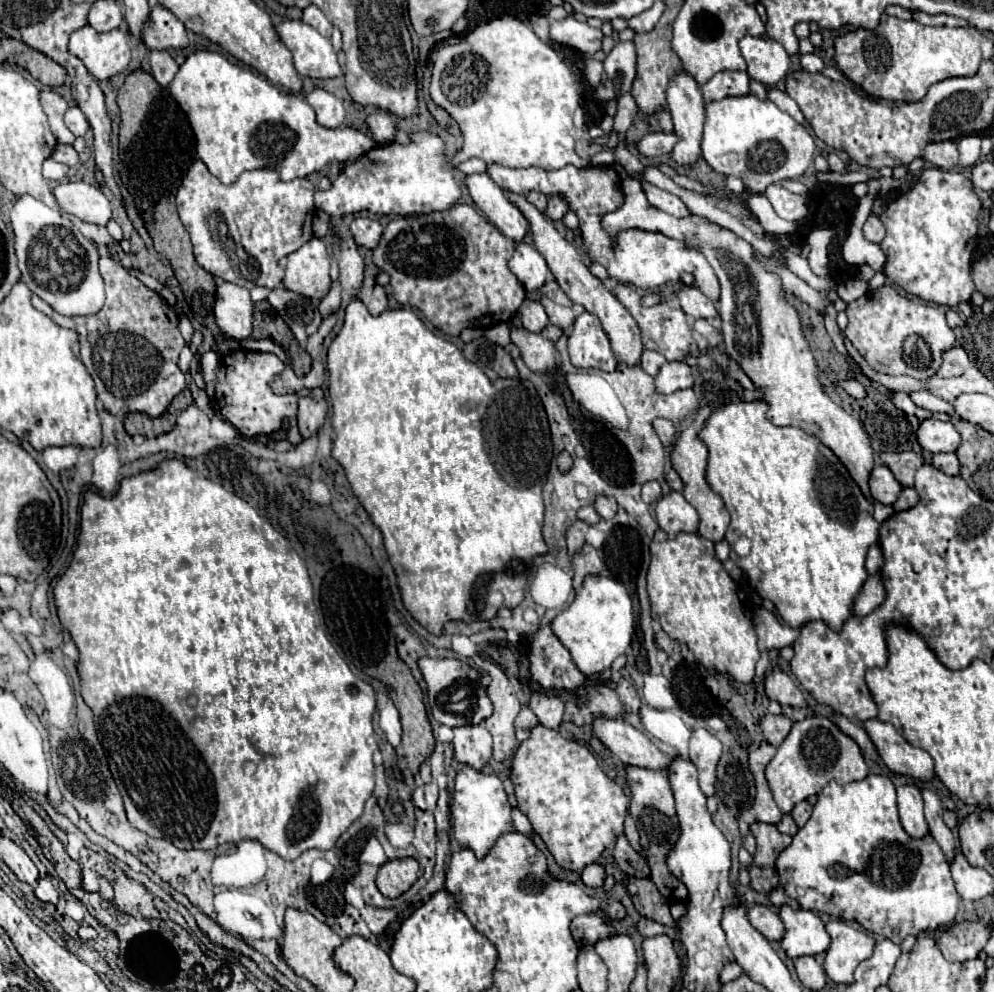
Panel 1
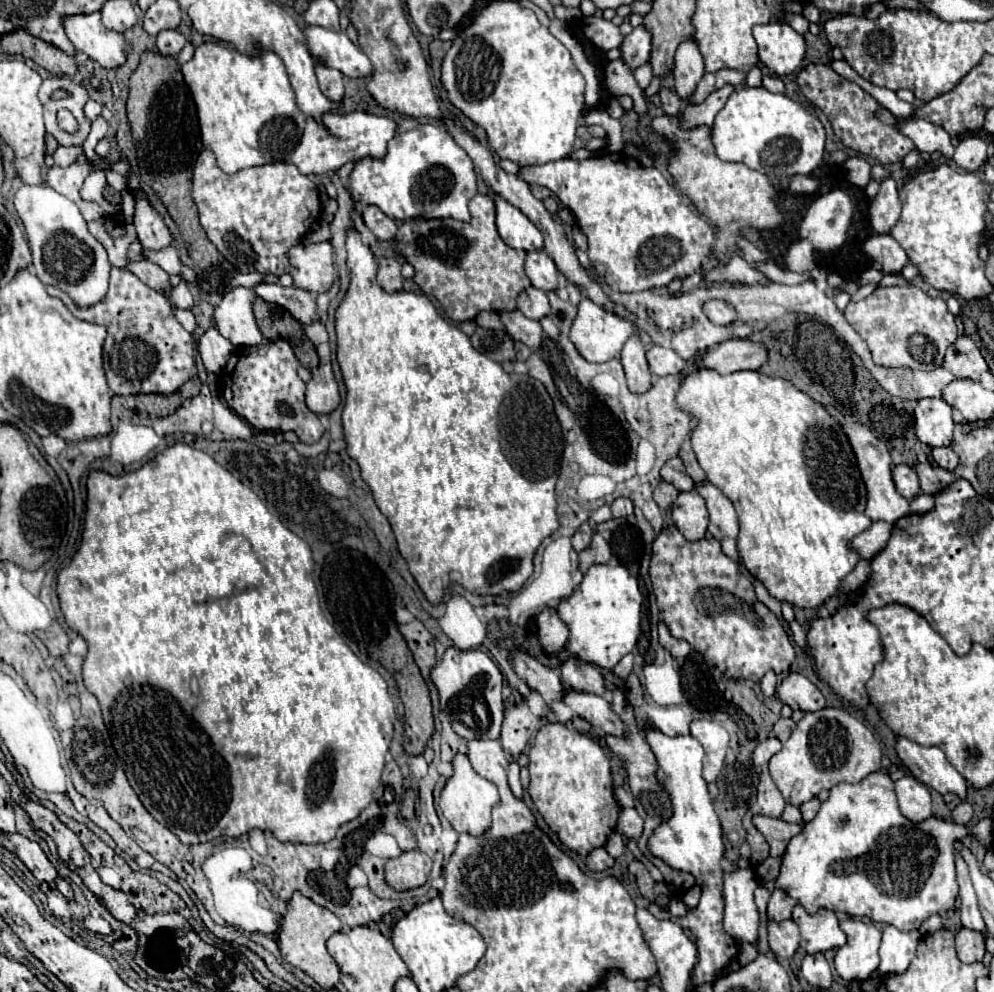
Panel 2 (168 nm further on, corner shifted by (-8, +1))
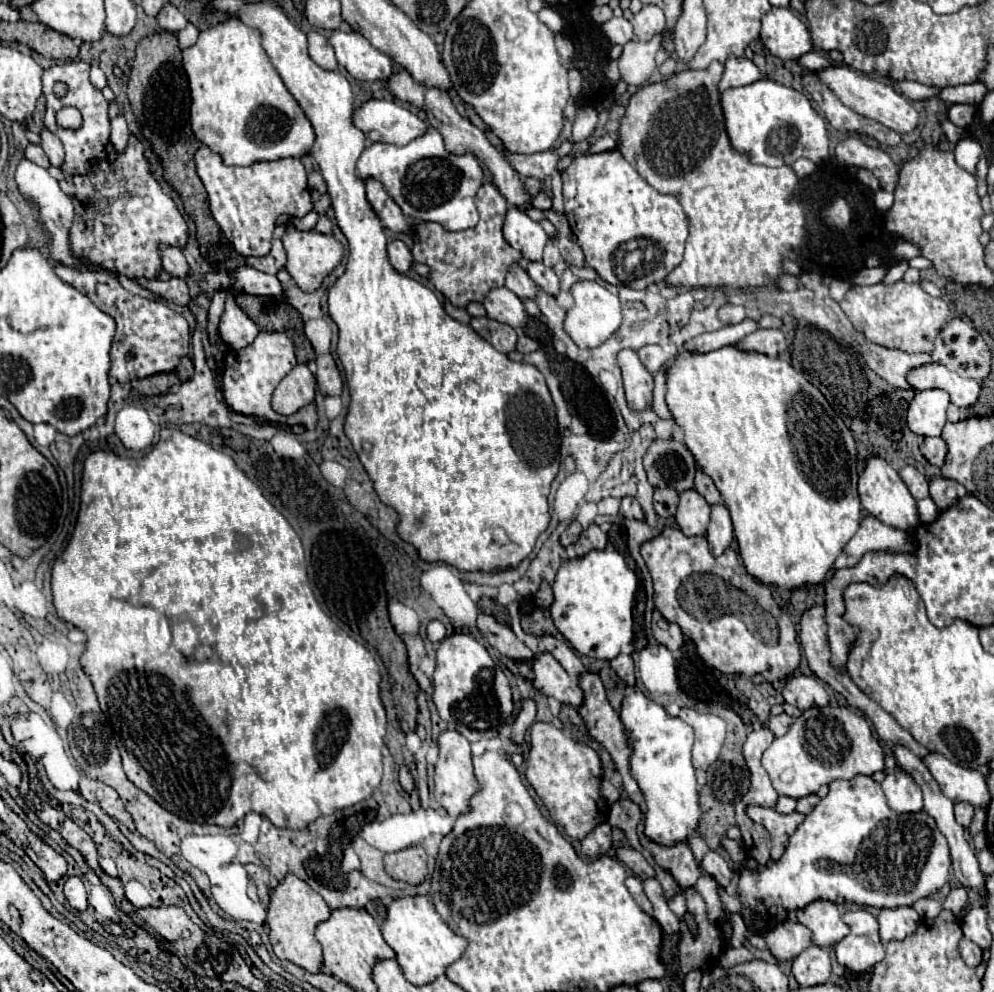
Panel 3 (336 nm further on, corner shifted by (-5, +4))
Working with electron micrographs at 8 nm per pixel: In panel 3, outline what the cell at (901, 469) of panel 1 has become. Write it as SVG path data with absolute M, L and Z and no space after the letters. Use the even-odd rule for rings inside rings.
M932 476L930 482L928 482L928 488L930 488L930 498L936 502L936 506L940 506L940 510L944 510L946 506L950 506L960 496L966 494L964 484L960 484L956 480L950 480L950 478Z

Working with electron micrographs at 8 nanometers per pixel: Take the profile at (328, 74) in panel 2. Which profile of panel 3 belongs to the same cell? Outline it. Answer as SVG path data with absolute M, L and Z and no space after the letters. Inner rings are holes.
M308 32L308 52L310 52L310 58L318 66L322 66L324 70L336 70L338 68L334 50L320 32Z

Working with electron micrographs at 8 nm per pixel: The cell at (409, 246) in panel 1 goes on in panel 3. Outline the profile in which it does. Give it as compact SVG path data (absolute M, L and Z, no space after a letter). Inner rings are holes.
M492 182L482 184L476 194L476 208L480 220L474 228L462 232L448 232L436 222L412 224L412 258L414 262L430 268L430 282L438 292L452 302L452 306L466 308L470 302L482 302L494 288L504 286L508 268L522 260L522 254L514 250L502 236L502 222L508 210L508 202L494 188Z

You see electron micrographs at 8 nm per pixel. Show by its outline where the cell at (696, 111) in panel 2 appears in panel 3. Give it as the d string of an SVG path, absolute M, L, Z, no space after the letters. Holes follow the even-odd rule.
M728 58L726 62L726 70L724 70L724 76L718 84L718 92L722 94L724 90L728 88L734 88L734 86L746 86L746 84L752 84L756 80L760 80L760 72L758 68L754 66L752 60L736 60L736 58Z

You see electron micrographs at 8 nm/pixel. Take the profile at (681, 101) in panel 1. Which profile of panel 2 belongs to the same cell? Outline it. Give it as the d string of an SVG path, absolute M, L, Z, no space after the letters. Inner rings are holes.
M695 39L681 41L675 53L675 67L673 67L677 95L681 99L687 99L695 91L703 75L705 75L705 67L703 67L703 57L699 53L697 41Z

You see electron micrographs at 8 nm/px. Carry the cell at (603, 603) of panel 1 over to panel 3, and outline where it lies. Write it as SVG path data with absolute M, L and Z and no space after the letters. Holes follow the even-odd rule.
M608 543L606 550L592 550L586 556L568 560L560 566L560 574L552 584L552 620L578 654L612 660L632 644L632 606L636 586L636 574Z

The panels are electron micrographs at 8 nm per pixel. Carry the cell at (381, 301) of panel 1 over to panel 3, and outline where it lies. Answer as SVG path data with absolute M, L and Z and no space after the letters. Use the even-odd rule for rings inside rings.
M394 240L388 244L388 260L392 264L392 268L400 274L406 274L412 266L412 256L410 256L410 248L402 242L402 240Z

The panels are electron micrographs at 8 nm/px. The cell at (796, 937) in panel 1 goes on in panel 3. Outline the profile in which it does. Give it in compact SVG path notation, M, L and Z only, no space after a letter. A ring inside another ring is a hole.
M816 900L808 904L806 908L800 908L796 916L798 916L798 922L804 924L812 932L812 942L822 948L834 946L850 930L842 922L836 904L828 900Z

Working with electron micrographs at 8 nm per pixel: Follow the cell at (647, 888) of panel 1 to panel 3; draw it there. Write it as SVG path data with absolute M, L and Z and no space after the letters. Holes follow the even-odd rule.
M618 848L616 856L620 862L624 862L636 876L640 878L654 878L654 870L652 866L644 860L644 856L640 852L636 852L634 848Z

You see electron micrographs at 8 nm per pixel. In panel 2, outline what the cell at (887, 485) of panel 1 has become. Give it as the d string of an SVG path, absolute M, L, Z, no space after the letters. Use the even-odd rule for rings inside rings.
M895 465L893 467L893 481L897 485L897 491L905 497L905 499L913 499L919 495L919 479L915 469L911 469L909 465Z

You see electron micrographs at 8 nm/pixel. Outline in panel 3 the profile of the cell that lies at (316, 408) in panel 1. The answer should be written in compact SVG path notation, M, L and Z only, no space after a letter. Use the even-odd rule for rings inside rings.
M328 352L316 356L316 374L314 374L314 378L316 378L316 384L318 384L318 388L322 390L324 396L340 396L342 378L340 378L340 372L336 368L334 358Z

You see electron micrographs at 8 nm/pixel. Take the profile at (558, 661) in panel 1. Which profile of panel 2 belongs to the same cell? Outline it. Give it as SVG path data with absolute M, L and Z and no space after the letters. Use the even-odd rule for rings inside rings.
M547 607L537 615L537 627L539 627L539 639L547 653L557 653L563 649L563 645L569 639L567 625L559 619L557 611Z

